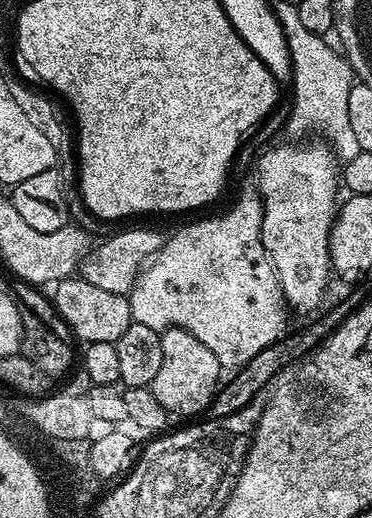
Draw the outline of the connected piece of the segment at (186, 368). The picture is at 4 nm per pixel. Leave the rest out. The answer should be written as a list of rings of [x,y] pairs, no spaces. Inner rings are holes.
[[[172,327],[162,333],[161,347],[164,351],[161,370],[150,385],[150,390],[157,401],[169,414],[175,415],[176,412],[179,416],[195,418],[206,413],[210,409],[211,399],[221,384],[221,379],[219,380],[221,369],[217,358],[213,358],[213,350],[201,346],[201,342],[193,338],[193,334]],[[198,412],[203,413],[198,414]]]

